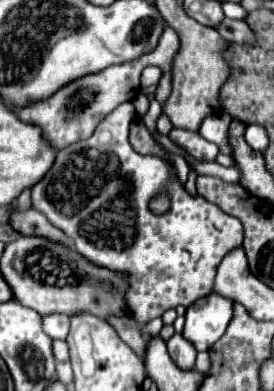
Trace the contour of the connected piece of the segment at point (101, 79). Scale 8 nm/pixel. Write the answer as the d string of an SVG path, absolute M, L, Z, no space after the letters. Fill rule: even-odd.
M169 27L161 35L155 51L145 53L139 59L133 59L133 61L127 61L121 65L111 65L99 73L79 77L79 79L63 85L51 97L43 99L43 101L31 101L23 109L17 109L17 115L21 121L39 125L43 131L47 131L47 141L53 147L63 149L75 141L91 137L91 133L97 129L99 121L103 121L103 117L107 113L111 113L117 105L121 105L125 101L133 101L139 93L139 75L147 65L163 65L165 81L171 83L171 69L173 69L173 59L175 59L177 51L179 51L179 35Z

